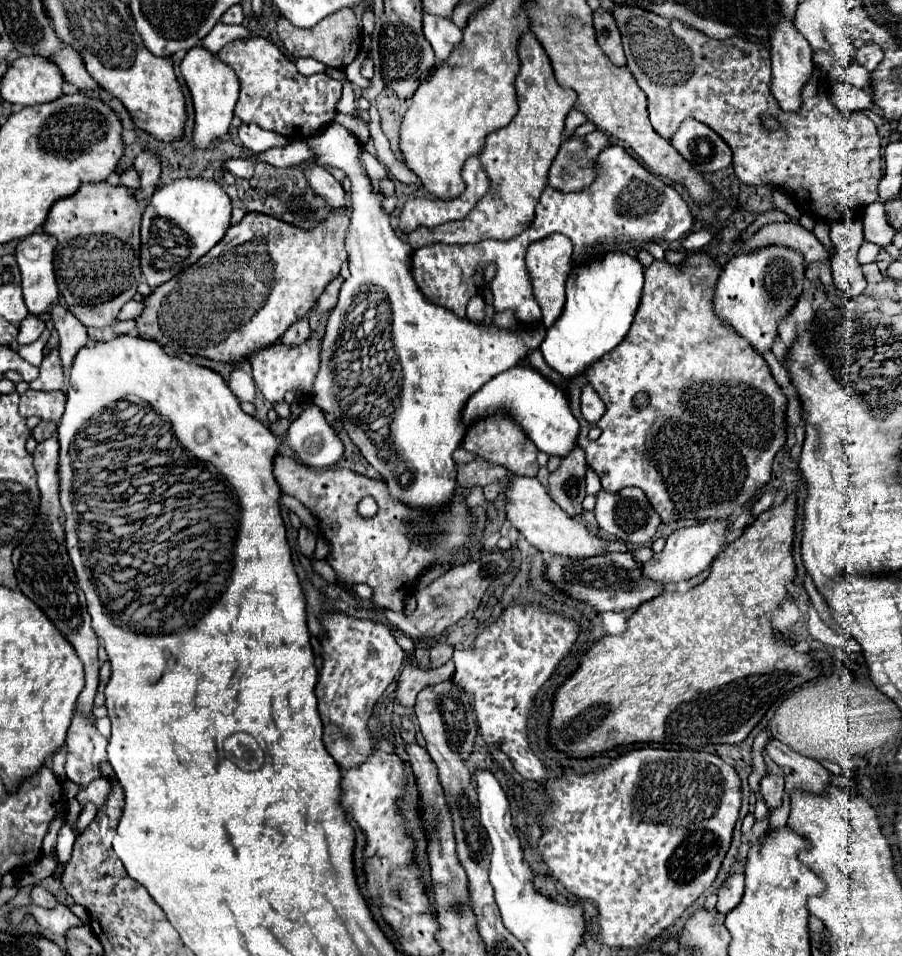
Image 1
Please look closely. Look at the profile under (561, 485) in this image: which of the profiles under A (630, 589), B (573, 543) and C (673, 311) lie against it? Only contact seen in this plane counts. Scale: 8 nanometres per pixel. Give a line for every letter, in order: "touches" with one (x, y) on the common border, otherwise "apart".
A: apart
B: touches (559, 505)
C: touches (585, 455)

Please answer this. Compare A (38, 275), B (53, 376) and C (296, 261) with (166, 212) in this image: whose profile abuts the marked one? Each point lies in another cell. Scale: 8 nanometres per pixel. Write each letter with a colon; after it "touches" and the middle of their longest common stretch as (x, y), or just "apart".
A: apart
B: apart
C: touches (195, 262)

